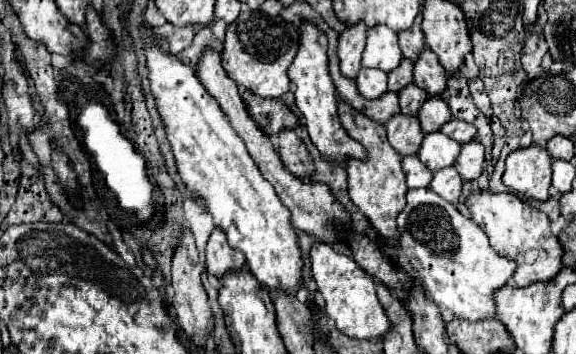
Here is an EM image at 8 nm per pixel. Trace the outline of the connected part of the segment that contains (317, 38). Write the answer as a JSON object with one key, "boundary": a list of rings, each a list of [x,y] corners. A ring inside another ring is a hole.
{"boundary":[[[302,20],[300,48],[298,48],[298,54],[292,62],[292,66],[288,68],[288,78],[294,84],[296,106],[302,112],[302,116],[306,118],[306,130],[324,158],[338,162],[338,164],[344,164],[348,158],[364,160],[366,152],[360,148],[358,142],[354,142],[354,138],[348,136],[348,132],[344,130],[344,126],[336,114],[336,88],[328,74],[328,56],[326,56],[328,48],[326,46],[328,46],[326,34],[316,24]]]}

